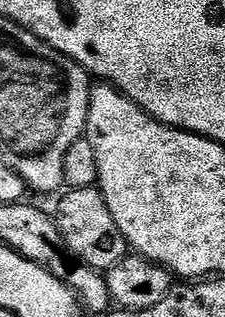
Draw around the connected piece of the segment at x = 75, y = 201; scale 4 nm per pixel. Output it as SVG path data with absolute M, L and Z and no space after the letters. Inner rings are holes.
M96 187L68 189L60 197L60 208L54 211L54 218L60 235L64 238L64 246L83 261L86 267L93 267L98 272L106 273L114 269L114 265L128 258L130 248L126 237L122 229L118 229L114 217L110 217L110 209L99 189Z

